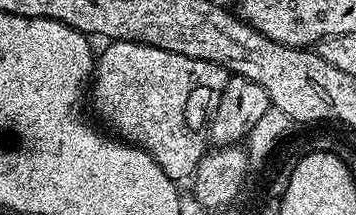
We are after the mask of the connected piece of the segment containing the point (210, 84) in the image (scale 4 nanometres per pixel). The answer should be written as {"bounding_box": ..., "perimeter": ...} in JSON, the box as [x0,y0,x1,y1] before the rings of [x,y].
{"bounding_box":[89,40,229,184],"perimeter":[[[111,40],[104,46],[107,47],[100,54],[98,51],[93,66],[93,77],[89,83],[89,106],[91,102],[96,116],[114,137],[133,146],[140,146],[146,154],[153,156],[165,176],[177,184],[182,183],[182,178],[190,179],[201,164],[203,155],[208,153],[209,115],[219,102],[221,92],[225,92],[229,77],[227,70],[212,62],[193,60],[189,56],[165,52],[140,42]]]}

